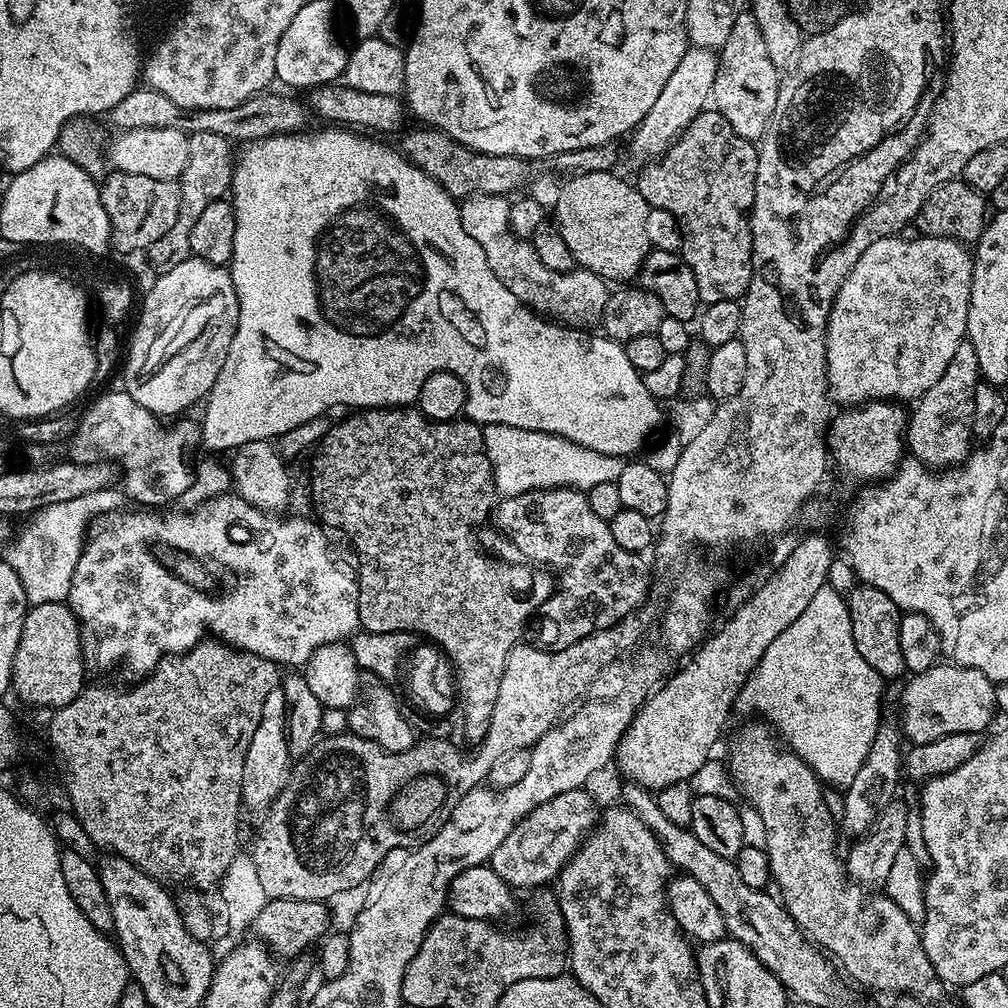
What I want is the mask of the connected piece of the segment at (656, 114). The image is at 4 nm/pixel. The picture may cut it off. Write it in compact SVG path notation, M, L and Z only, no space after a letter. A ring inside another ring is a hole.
M695 46L688 47L686 54L682 54L682 62L678 62L674 74L670 74L670 79L666 81L666 86L662 86L662 94L658 94L658 99L654 101L654 106L650 106L650 114L646 114L646 118L642 118L642 122L636 125L634 131L631 133L630 139L632 141L629 142L628 148L632 151L634 159L640 160L639 162L648 162L653 158L663 156L664 151L686 130L686 126L690 126L692 119L699 112L705 111L712 94L717 63L718 56L713 49Z

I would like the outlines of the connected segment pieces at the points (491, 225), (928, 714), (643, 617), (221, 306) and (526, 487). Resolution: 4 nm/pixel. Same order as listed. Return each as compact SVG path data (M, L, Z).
M478 194L466 196L459 201L462 226L482 251L486 253L486 262L490 262L490 270L533 312L569 328L592 330L600 324L602 314L606 310L606 302L610 295L609 285L603 276L594 274L586 268L577 267L571 272L549 270L534 254L531 239L515 236L508 217L508 196L494 194Z
M937 664L915 673L902 694L904 714L900 726L913 745L929 744L954 733L979 735L997 713L995 683L981 671L964 669L957 664Z
M637 611L612 628L591 633L564 648L531 648L527 642L512 648L510 658L506 658L506 670L502 670L502 682L498 686L498 698L494 701L494 714L490 718L488 733L473 751L477 752L472 757L463 756L463 751L456 747L442 756L443 774L446 774L446 778L450 776L447 787L453 793L456 791L456 794L481 787L488 779L489 769L493 764L498 764L500 758L523 748L531 749L532 745L538 743L551 728L560 723L573 705L589 695L604 668L619 661L624 656L623 652L630 651L639 642L640 635L647 630L652 620L651 614L646 611Z
M212 290L208 300L202 298L202 300L196 300L196 302L190 302L190 300L174 300L174 302L180 302L180 304L174 304L172 308L166 308L166 310L170 312L170 316L168 316L168 320L162 320L162 322L158 324L158 334L154 334L154 346L144 352L144 364L150 364L150 366L146 366L148 370L142 372L142 376L140 376L140 380L138 380L138 382L140 382L140 384L138 384L138 390L136 390L136 386L132 386L131 390L130 386L122 386L123 391L128 392L130 398L134 398L134 402L138 402L138 406L142 406L146 410L156 413L156 415L161 418L167 418L167 416L172 416L168 418L179 417L181 413L183 413L180 412L183 408L190 407L195 400L200 402L207 397L208 392L212 389L214 382L218 378L218 370L222 370L222 362L226 362L226 354L230 354L230 342L234 342L234 330L238 326L238 310L240 309L238 300L234 300L234 294L232 298L230 298L230 296L224 296L224 300L222 300L222 290L220 290L220 292L214 292L214 290Z
M485 424L483 429L492 477L497 493L504 498L520 496L524 492L533 492L539 488L591 490L594 486L602 486L602 482L616 483L618 474L622 474L624 469L625 461L621 457L607 456L554 434L501 424Z

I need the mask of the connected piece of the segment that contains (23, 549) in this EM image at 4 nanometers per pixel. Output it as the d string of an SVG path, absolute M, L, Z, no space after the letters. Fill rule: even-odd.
M109 486L39 510L18 536L15 535L5 547L4 559L18 574L29 605L44 605L46 602L62 602L67 599L69 582L77 568L77 562L72 556L81 552L86 542L88 524L94 516L115 513L125 505L123 491L114 489L115 487Z

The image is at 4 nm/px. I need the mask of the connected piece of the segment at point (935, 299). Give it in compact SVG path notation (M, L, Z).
M897 234L878 238L874 246L869 246L862 253L862 258L858 258L849 273L846 274L837 294L833 299L832 308L829 311L828 325L825 330L825 362L826 374L828 376L828 395L833 401L836 400L840 406L859 406L867 404L869 400L887 400L889 402L915 402L920 399L921 394L930 390L938 378L942 378L942 370L946 370L946 365L950 358L954 358L954 350L966 338L968 331L968 311L970 310L970 286L972 285L972 261L973 253L968 252L963 243L941 236L917 235L917 240L903 240L903 235Z

